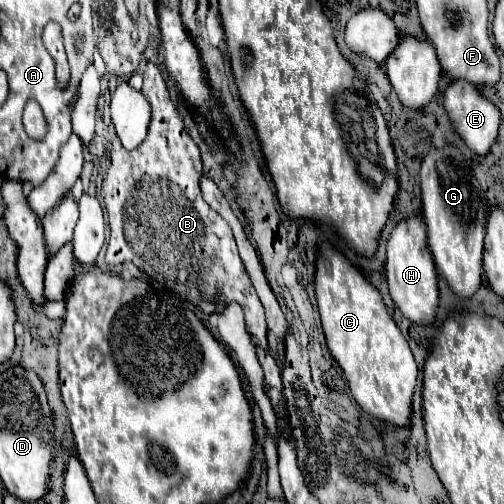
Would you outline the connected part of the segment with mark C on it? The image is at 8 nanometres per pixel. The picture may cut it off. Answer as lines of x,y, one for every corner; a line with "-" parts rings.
325,243
317,253
317,271
315,271
315,293
317,293
317,307
321,313
321,325
327,339
327,347
333,359
343,369
351,395
361,405
361,409
377,419
383,419
393,425
407,425
411,415
411,395
417,383
417,363
413,359
411,347
403,337
401,329
393,321
383,303
383,297
377,287
373,287
367,277
331,243

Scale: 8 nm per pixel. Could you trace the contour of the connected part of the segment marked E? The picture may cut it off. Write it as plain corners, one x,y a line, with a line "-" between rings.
455,79
443,93
443,103
445,109
449,113
449,119
455,127
455,131
465,139
465,143
469,145
471,151
475,151
477,155
485,155
489,151
489,147
495,143
497,139
497,129
499,129
499,109
479,93
479,89
471,83
467,83
465,79

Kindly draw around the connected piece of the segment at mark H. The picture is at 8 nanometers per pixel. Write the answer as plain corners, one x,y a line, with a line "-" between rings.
409,215
393,227
387,239
385,275
391,299
405,317
409,317
415,323
431,323
435,319
435,309
439,303
437,271
435,263
431,263
431,253
427,251
427,227
423,227
421,215

